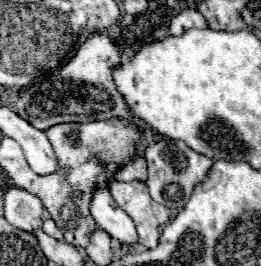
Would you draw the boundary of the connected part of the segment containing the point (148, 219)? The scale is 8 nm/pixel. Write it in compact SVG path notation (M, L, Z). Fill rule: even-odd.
M112 182L110 194L116 204L134 220L138 230L138 244L144 248L156 248L158 228L170 220L170 210L156 204L144 182Z

